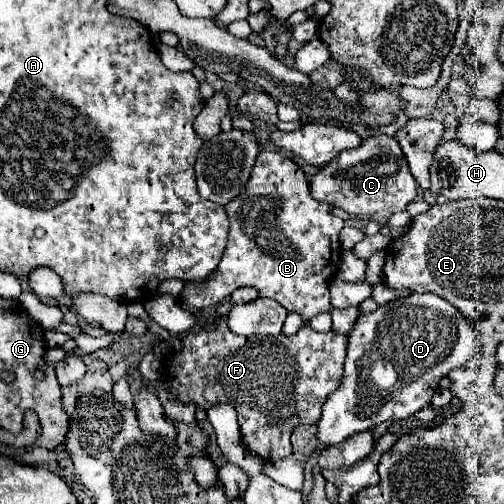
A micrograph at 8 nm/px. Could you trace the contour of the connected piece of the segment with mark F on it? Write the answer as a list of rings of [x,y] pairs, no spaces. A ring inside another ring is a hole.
[[[348,307],[348,309],[332,309],[332,331],[328,333],[316,333],[310,325],[302,325],[300,331],[288,339],[284,335],[276,337],[240,337],[230,333],[226,327],[226,319],[218,317],[214,329],[202,329],[202,331],[190,331],[184,341],[182,341],[182,351],[170,355],[170,359],[164,365],[164,373],[168,377],[168,371],[174,379],[172,383],[172,393],[178,395],[184,403],[194,401],[198,407],[210,409],[218,403],[230,403],[238,411],[238,423],[240,423],[240,433],[244,445],[264,457],[266,461],[278,461],[284,459],[292,453],[290,445],[290,433],[294,431],[296,425],[300,423],[318,423],[320,411],[324,401],[328,399],[330,393],[334,393],[340,385],[340,377],[344,371],[344,357],[346,357],[346,345],[348,345],[348,333],[352,331],[352,325],[356,323],[356,317],[360,315],[358,307]],[[270,419],[286,419],[284,425],[280,421],[274,421],[276,425],[270,425]]]

